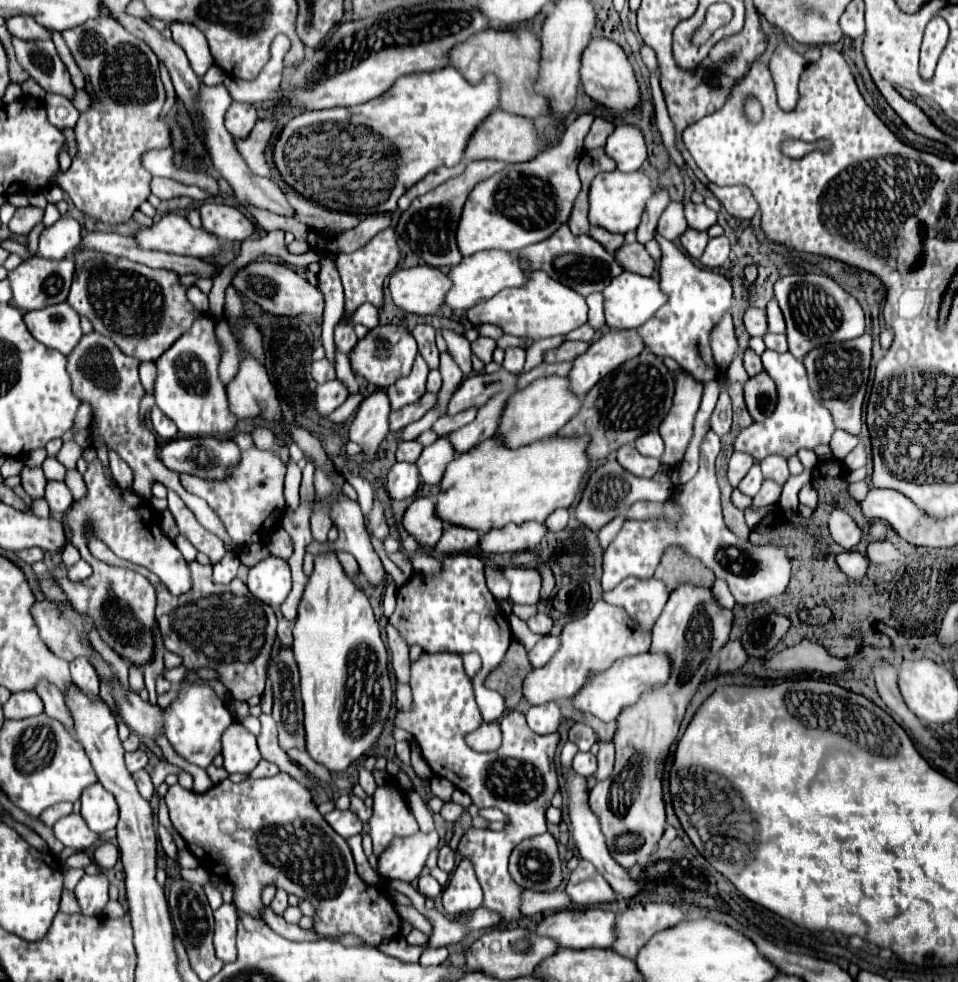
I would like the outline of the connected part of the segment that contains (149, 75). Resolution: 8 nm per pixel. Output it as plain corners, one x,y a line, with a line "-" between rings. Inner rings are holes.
98,16
76,28
64,30
62,38
86,78
86,90
90,94
92,106
90,110
82,112
76,122
76,156
72,158
72,166
66,172
58,172
54,182
72,198
80,212
86,212
108,224
128,222
134,210
150,196
152,174
142,166
142,156
148,150
172,148
172,130
162,116
166,96
160,80
158,58
142,38
136,38
124,30
124,26
120,26
120,22
116,22
112,16

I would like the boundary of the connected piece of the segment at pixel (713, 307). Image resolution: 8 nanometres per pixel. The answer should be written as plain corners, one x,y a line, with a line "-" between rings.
658,234
656,240
662,250
660,288
668,294
668,302
644,326
640,326
638,332
652,354
656,354
658,358
674,358
702,384
712,382
712,378
718,378
720,368
712,358
710,332
720,322
720,318
730,312
732,286
722,274
694,266
694,262
684,256
674,242
664,240

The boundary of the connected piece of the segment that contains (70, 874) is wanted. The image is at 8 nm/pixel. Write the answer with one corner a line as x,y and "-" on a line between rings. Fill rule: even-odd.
83,869
68,870
68,872
64,873
63,875
64,888
70,891
74,891
76,885
84,875
85,875
85,871

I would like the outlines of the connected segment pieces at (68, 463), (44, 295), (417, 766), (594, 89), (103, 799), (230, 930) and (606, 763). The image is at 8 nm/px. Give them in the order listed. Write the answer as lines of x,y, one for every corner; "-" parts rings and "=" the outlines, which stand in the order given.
64,442
64,446
60,448
60,452
58,452
58,460
68,468
68,470
72,470
72,468
76,468
76,460
80,458
80,454
82,454
82,448
80,446
74,446
74,442
=
32,256
32,258
24,260
18,268
8,272
8,282
10,282
12,294
14,294
12,302
14,302
14,306
18,306
24,312
66,302
66,296
68,296
68,290
72,284
72,276
74,276
74,258
64,258
60,262
52,262
52,260
44,260
40,256
=
412,744
411,765
418,776
422,776
424,780
428,780
430,778
431,769
424,760
420,748
418,748
416,744
=
594,38
584,50
580,74
582,74
582,84
586,94
594,102
602,104
604,108
624,112
624,110
634,110
640,106
640,86
634,76
634,68
630,60
626,58
626,52
622,50
622,46
618,46
616,42
606,38
=
96,782
94,786
82,792
82,818
90,830
96,834
104,834
116,828
118,822
118,806
114,796
=
222,904
216,912
216,928
214,928
214,948
216,956
222,962
234,962
236,960
236,906
234,904
=
600,742
598,770
592,774
596,778
596,782
602,782
604,778
608,778
608,774
612,774
612,766
614,766
614,744

